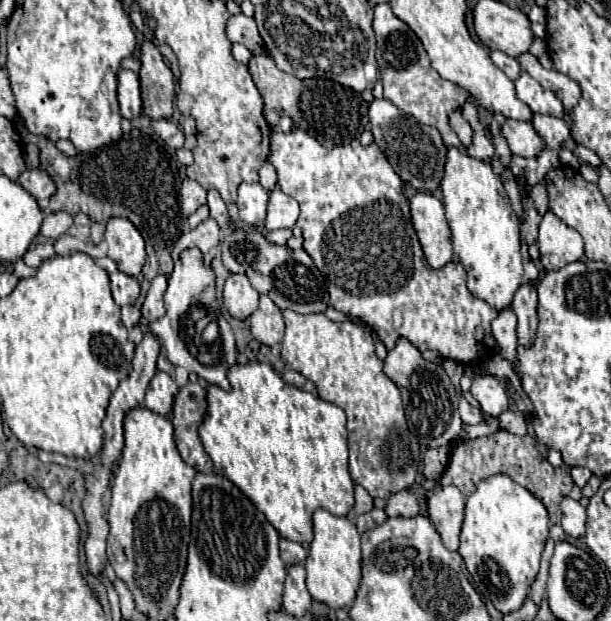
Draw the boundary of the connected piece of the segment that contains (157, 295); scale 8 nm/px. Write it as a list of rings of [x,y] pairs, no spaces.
[[[158,274],[152,282],[150,282],[150,288],[148,288],[148,294],[146,294],[146,300],[140,308],[142,316],[148,320],[148,322],[154,322],[158,318],[162,318],[166,314],[164,310],[164,292],[166,292],[166,286],[168,286],[168,278],[164,274]]]

